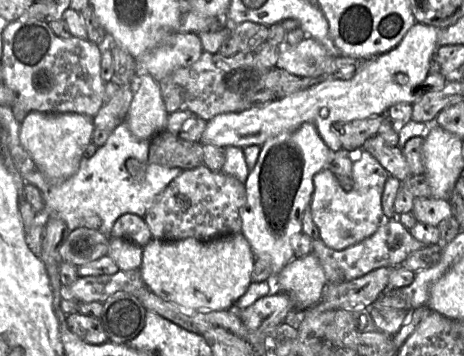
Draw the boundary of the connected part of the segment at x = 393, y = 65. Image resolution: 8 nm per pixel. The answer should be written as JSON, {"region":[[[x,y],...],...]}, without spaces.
{"region":[[[423,23],[416,24],[408,31],[398,46],[387,53],[361,61],[360,68],[350,80],[328,79],[283,98],[277,98],[262,108],[219,114],[207,121],[201,142],[219,147],[245,148],[251,145],[262,146],[268,139],[283,133],[296,131],[303,123],[313,124],[322,140],[332,152],[342,149],[339,132],[334,129],[335,122],[350,122],[373,116],[386,115],[388,109],[399,102],[416,103],[423,96],[423,82],[429,74],[429,63],[438,49],[438,33],[442,29]]]}

